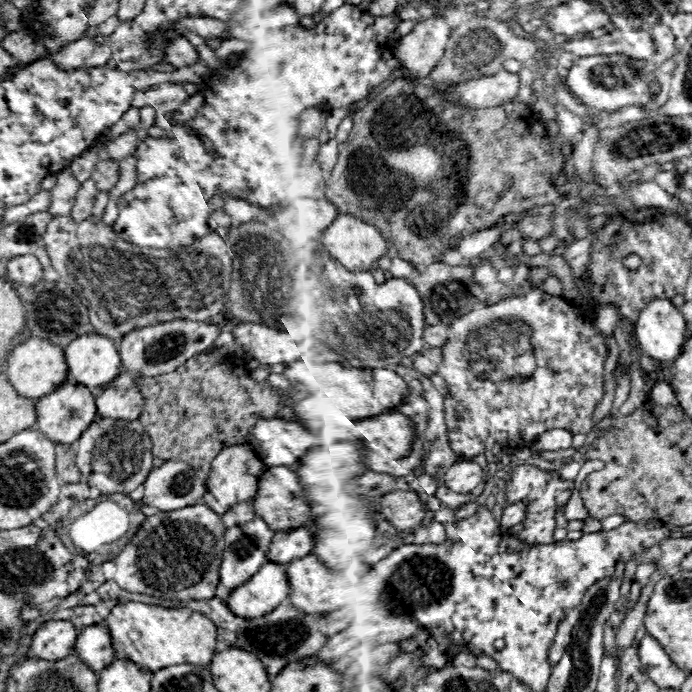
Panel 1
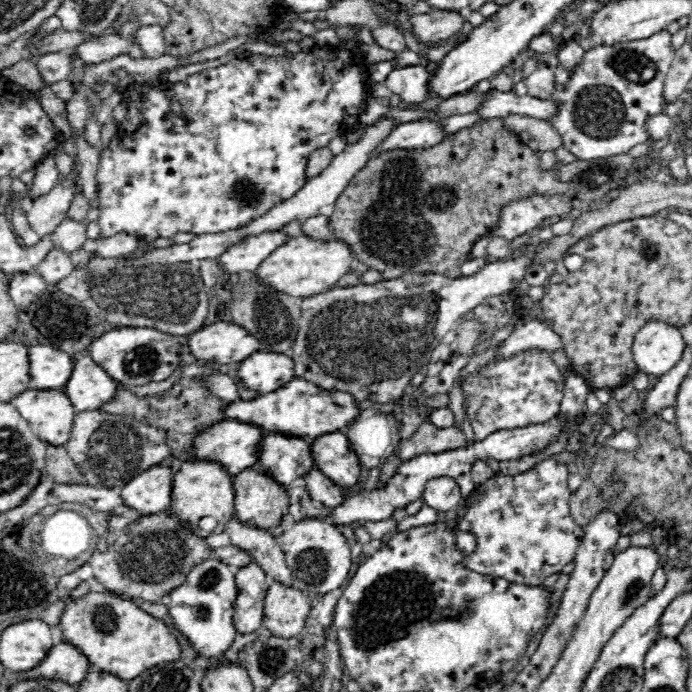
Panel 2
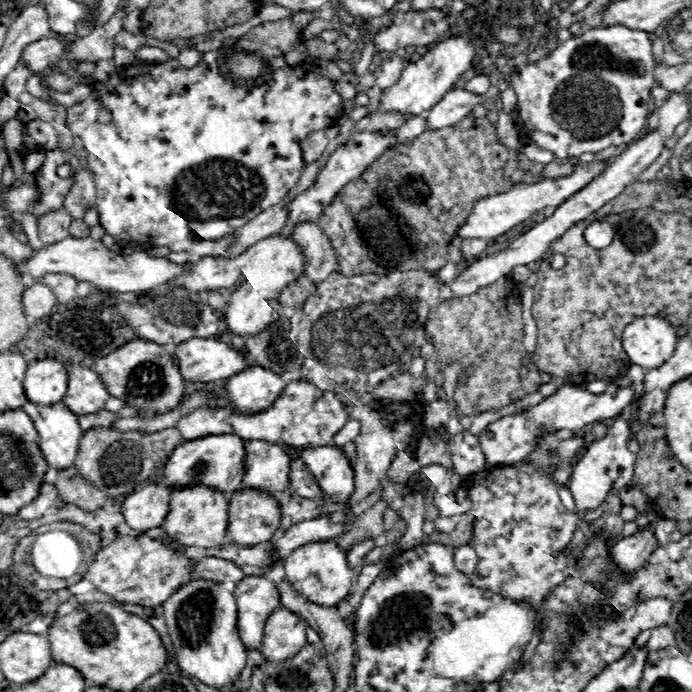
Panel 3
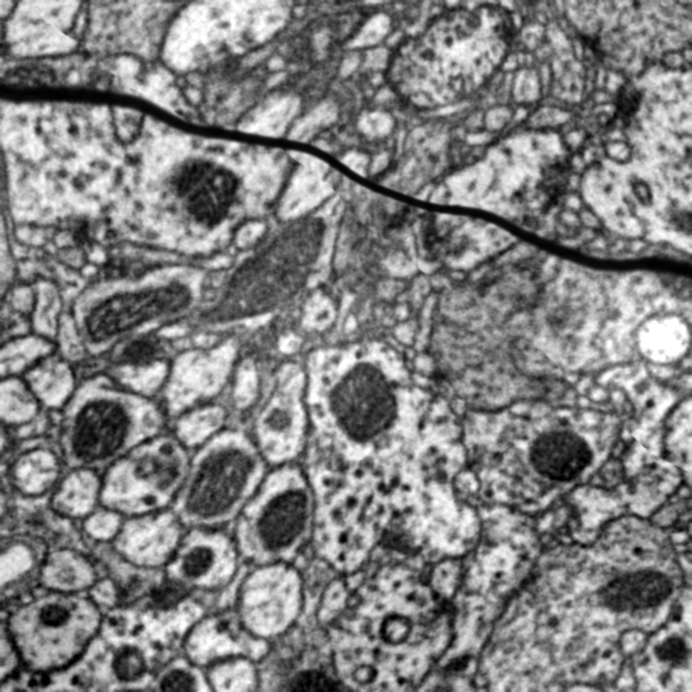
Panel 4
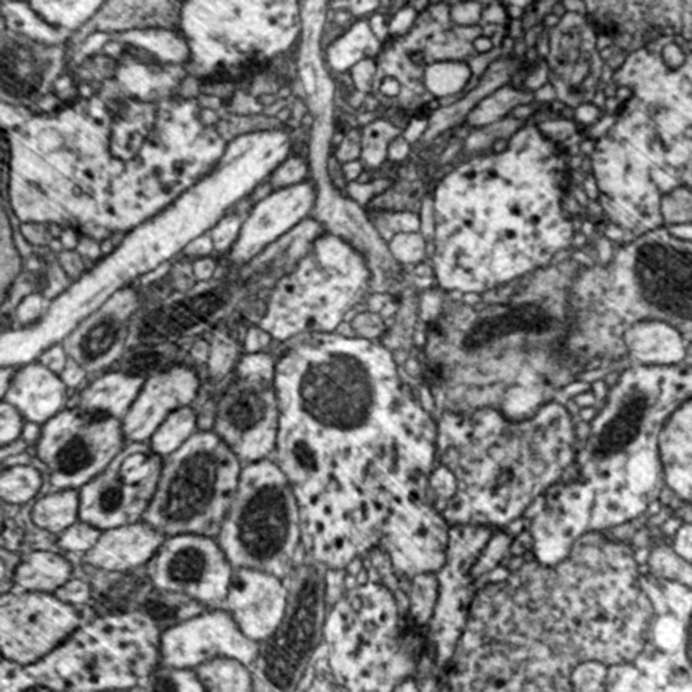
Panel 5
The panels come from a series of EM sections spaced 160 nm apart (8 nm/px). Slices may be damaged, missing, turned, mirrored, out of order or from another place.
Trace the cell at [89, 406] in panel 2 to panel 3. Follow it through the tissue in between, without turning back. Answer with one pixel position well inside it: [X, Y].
[88, 394]

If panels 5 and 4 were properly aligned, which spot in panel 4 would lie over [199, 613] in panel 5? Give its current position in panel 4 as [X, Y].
[195, 621]

